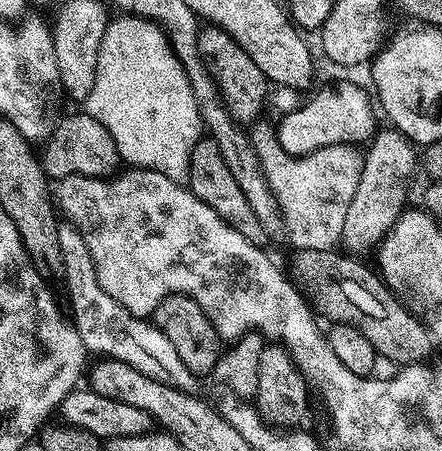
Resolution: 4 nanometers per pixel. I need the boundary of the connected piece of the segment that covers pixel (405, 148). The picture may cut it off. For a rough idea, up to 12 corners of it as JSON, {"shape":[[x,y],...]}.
{"shape":[[397,128],[362,157],[340,244],[373,253],[407,207],[415,145]]}

